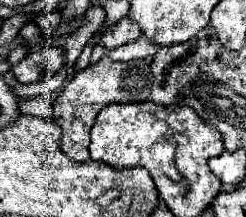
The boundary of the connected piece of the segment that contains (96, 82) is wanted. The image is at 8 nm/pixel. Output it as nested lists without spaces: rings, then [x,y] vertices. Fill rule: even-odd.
[[[102,57],[96,65],[88,65],[86,69],[78,71],[76,77],[66,83],[66,87],[56,97],[54,121],[62,127],[62,151],[72,161],[86,161],[88,153],[88,133],[94,125],[94,119],[102,107],[110,103],[142,103],[150,101],[150,87],[152,87],[152,71],[150,65],[142,59],[138,61],[112,61],[110,57]]]

